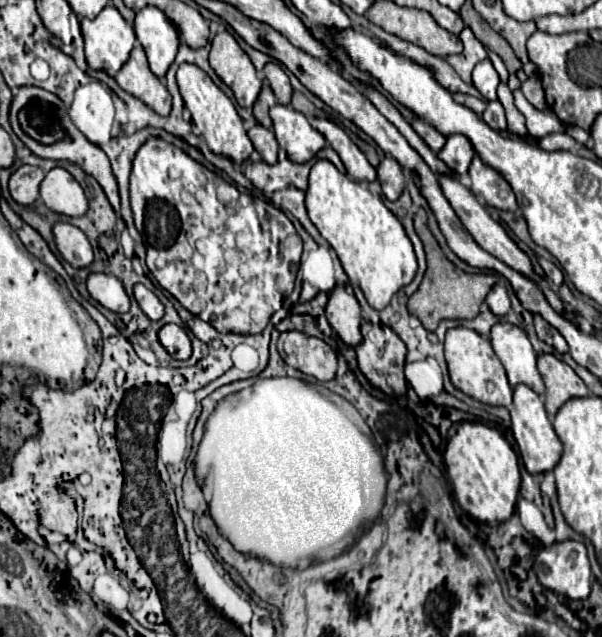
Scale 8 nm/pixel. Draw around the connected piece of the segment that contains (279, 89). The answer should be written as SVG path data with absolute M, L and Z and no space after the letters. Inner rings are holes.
M266 63L264 67L264 75L270 81L270 87L278 99L278 103L282 105L290 105L292 99L292 85L288 81L288 75L284 73L284 69L278 63Z

